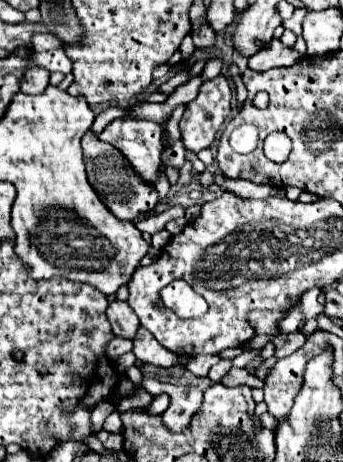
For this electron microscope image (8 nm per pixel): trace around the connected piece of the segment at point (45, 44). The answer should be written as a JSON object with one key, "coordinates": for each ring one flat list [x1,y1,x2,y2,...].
{"coordinates":[[49,33,34,34,31,43,34,52,42,52,61,47,61,42,59,42,59,39]]}

